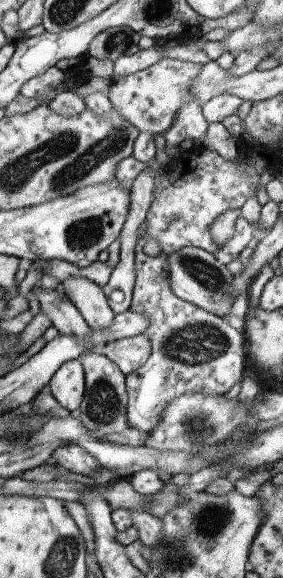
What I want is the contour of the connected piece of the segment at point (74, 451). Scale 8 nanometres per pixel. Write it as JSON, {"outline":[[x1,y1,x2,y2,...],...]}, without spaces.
{"outline":[[65,444,55,448,49,459,51,463,58,465,66,472,76,474,90,474,100,467,95,456,92,456,80,444]]}

